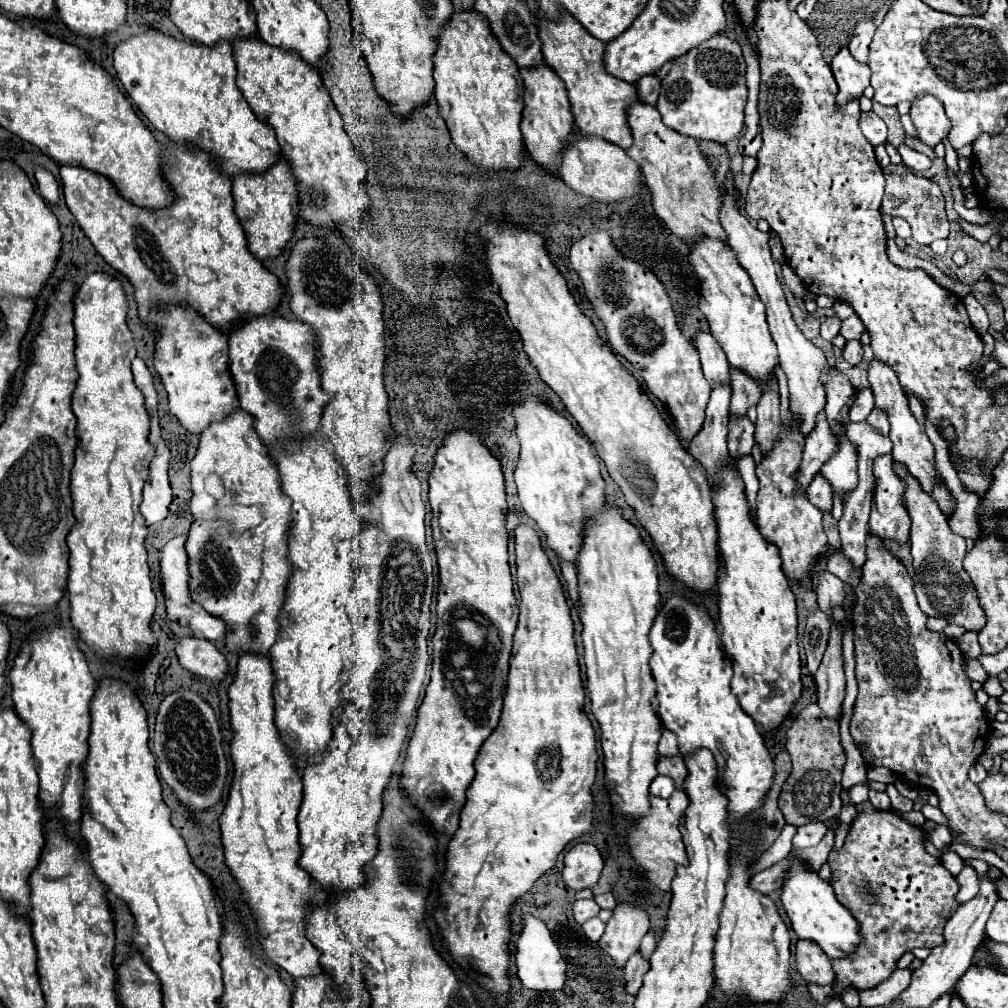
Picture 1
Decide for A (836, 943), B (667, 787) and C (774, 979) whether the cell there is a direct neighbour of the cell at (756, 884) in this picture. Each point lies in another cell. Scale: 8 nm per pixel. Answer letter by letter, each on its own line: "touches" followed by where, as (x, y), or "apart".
A: touches (785, 872)
B: apart
C: touches (755, 890)

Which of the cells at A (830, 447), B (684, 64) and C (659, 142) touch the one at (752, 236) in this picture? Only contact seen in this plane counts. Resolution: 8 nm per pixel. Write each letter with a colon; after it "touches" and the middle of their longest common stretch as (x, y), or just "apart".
A: touches (815, 423)
B: touches (712, 140)
C: touches (717, 185)

